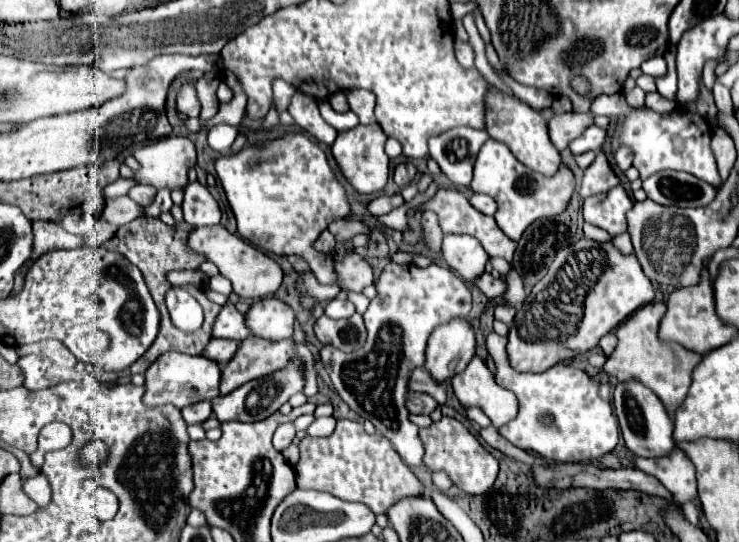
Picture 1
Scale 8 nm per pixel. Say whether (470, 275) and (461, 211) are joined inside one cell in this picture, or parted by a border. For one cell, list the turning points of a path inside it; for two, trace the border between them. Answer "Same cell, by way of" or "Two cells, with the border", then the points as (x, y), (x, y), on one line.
Two cells, with the border (443, 235), (472, 235), (474, 238), (478, 239), (478, 242), (481, 243), (483, 249), (485, 249), (485, 251), (490, 256)

